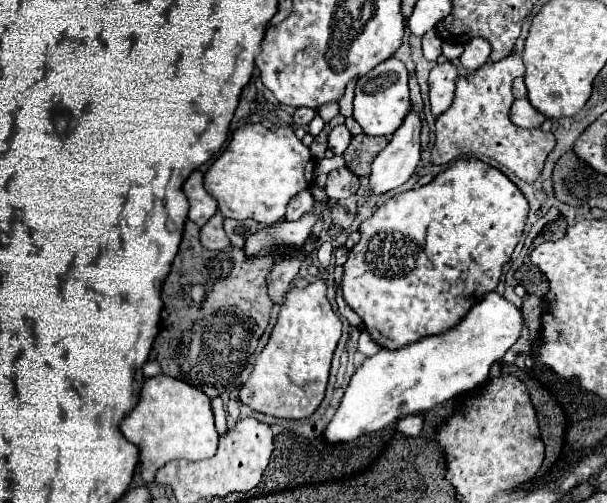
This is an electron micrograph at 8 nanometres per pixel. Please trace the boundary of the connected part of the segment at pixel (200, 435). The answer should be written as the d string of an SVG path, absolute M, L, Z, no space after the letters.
M157 374L143 382L139 402L121 422L123 436L139 448L141 478L149 484L155 472L171 460L205 460L217 450L219 434L213 424L211 400L197 388L175 380L171 376Z

